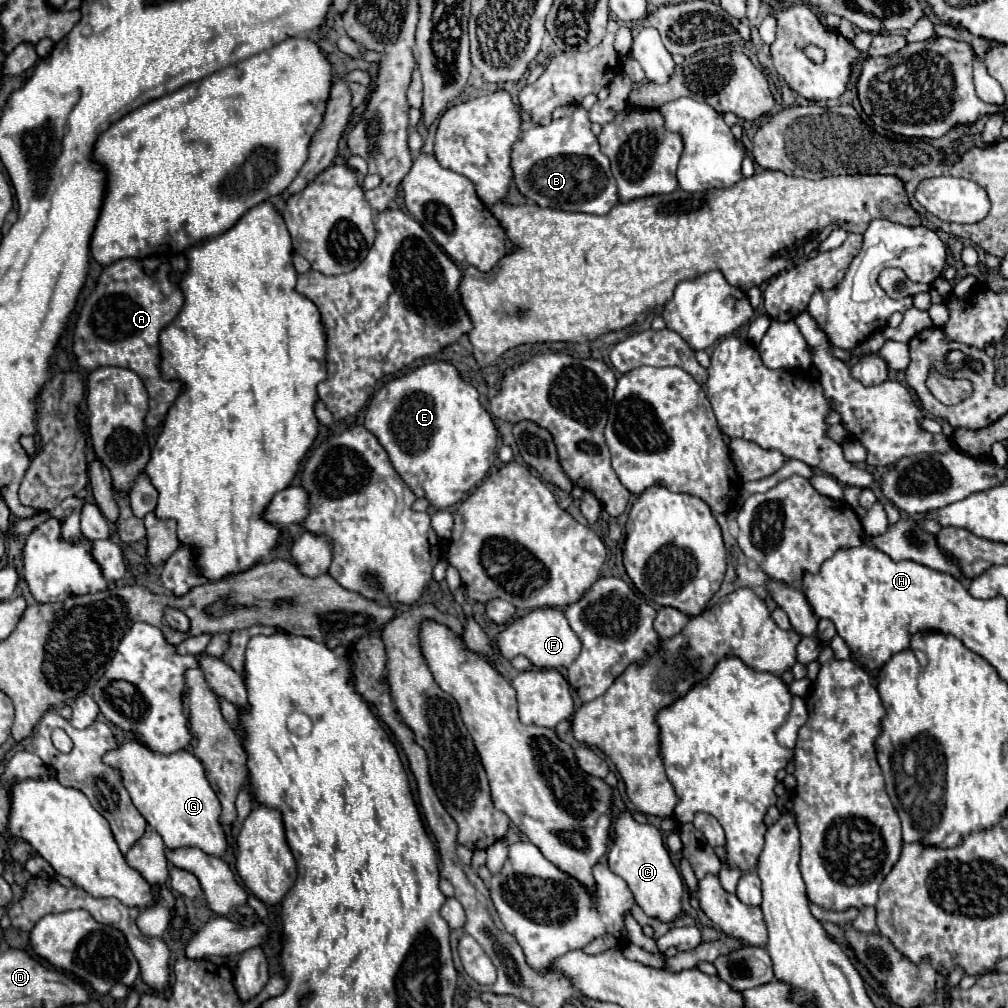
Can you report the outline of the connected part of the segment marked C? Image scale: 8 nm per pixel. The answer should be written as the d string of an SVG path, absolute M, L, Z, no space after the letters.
M622 813L616 821L614 833L616 835L608 851L610 871L620 875L628 883L636 903L644 909L644 913L648 913L648 917L656 917L664 923L676 921L676 917L680 917L682 913L684 883L670 861L670 855L662 843L660 831L654 825L636 823L630 813Z

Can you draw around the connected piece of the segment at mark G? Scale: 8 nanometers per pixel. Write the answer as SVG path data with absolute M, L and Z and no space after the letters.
M126 737L124 743L110 749L102 761L120 773L134 807L144 815L148 825L160 833L168 849L190 845L216 857L224 853L226 837L218 821L220 801L206 779L202 761L196 755L180 749L164 757L164 753L152 753L152 749L140 745L136 737Z

